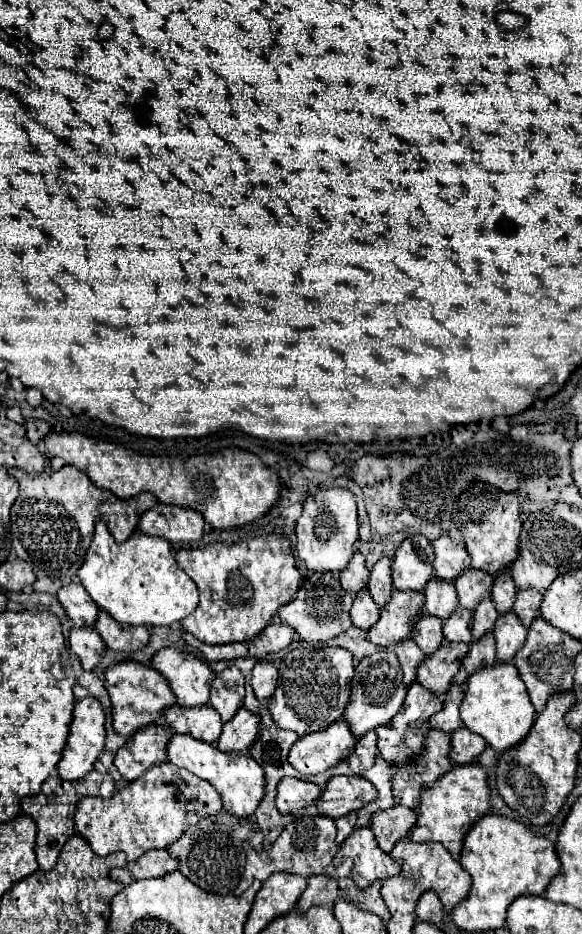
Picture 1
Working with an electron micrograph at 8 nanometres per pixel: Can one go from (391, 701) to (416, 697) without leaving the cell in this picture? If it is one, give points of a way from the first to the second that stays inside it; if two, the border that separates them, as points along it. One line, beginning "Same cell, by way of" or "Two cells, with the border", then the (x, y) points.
Two cells, with the border (375, 730), (378, 729), (381, 725), (387, 724), (402, 709), (407, 694), (407, 687)

